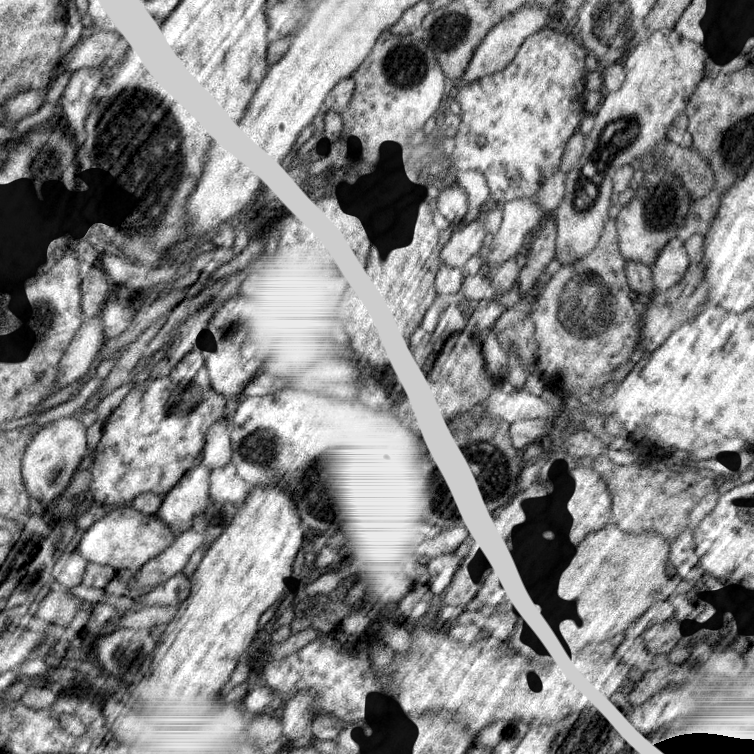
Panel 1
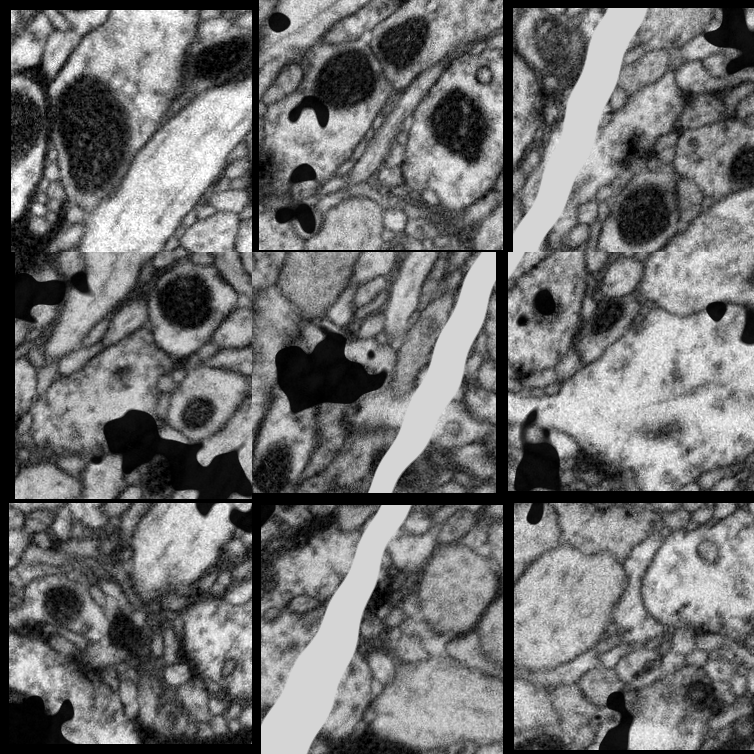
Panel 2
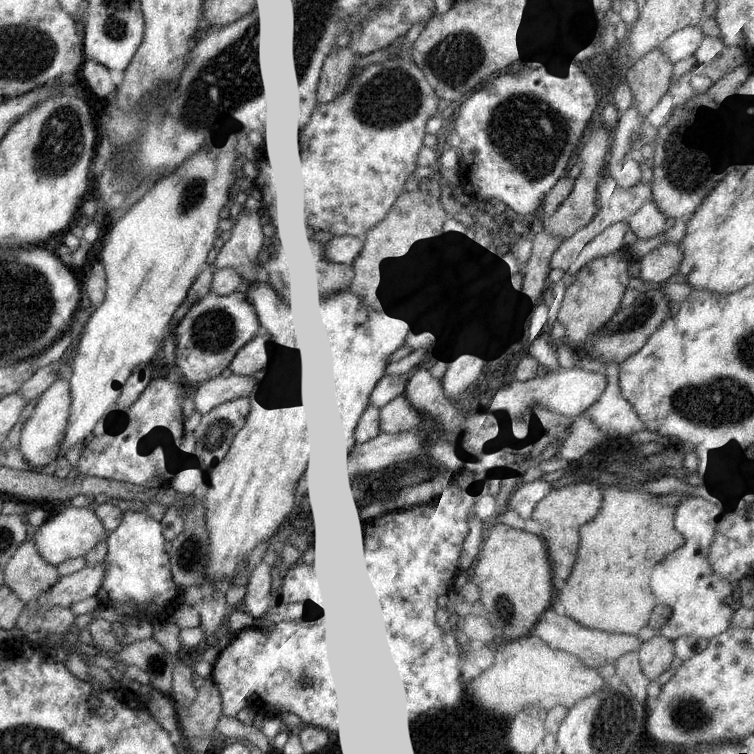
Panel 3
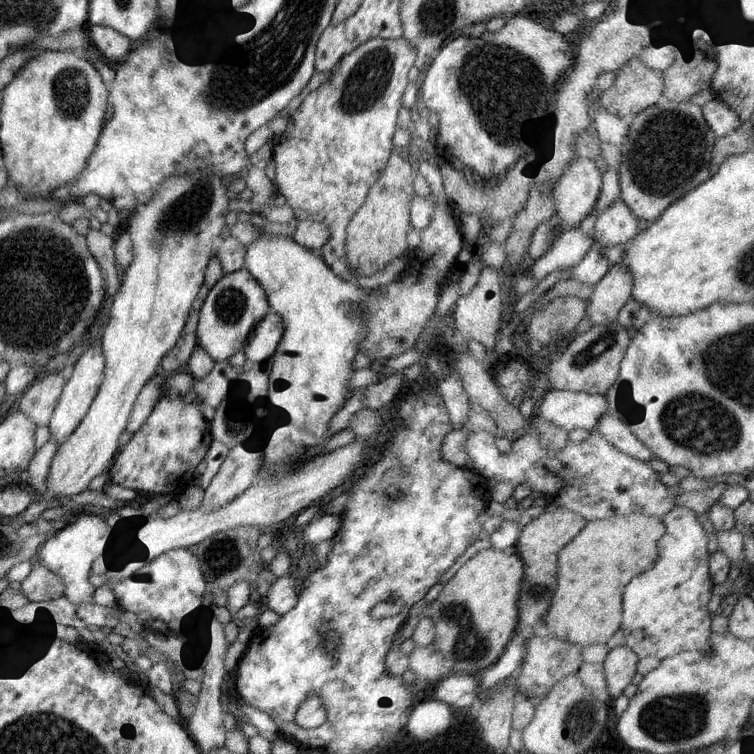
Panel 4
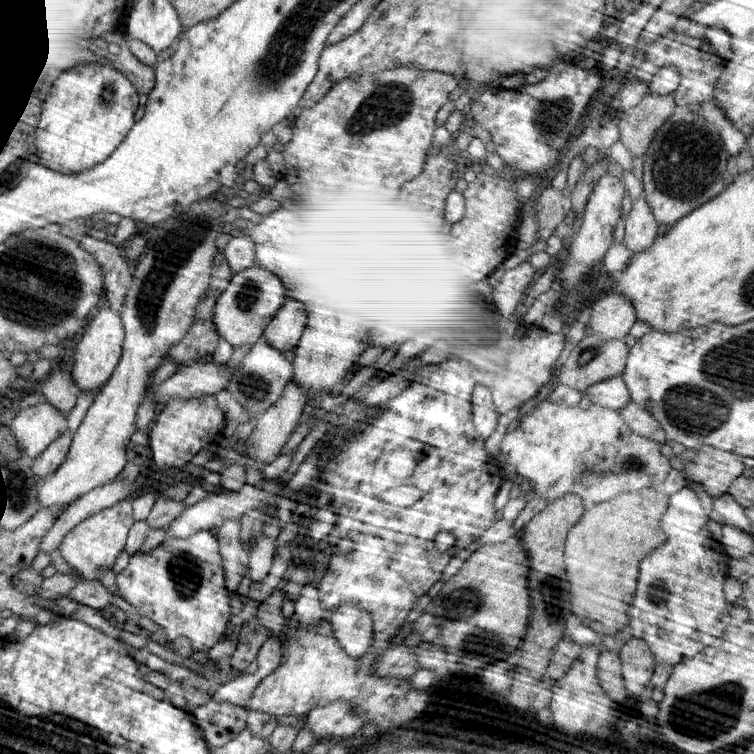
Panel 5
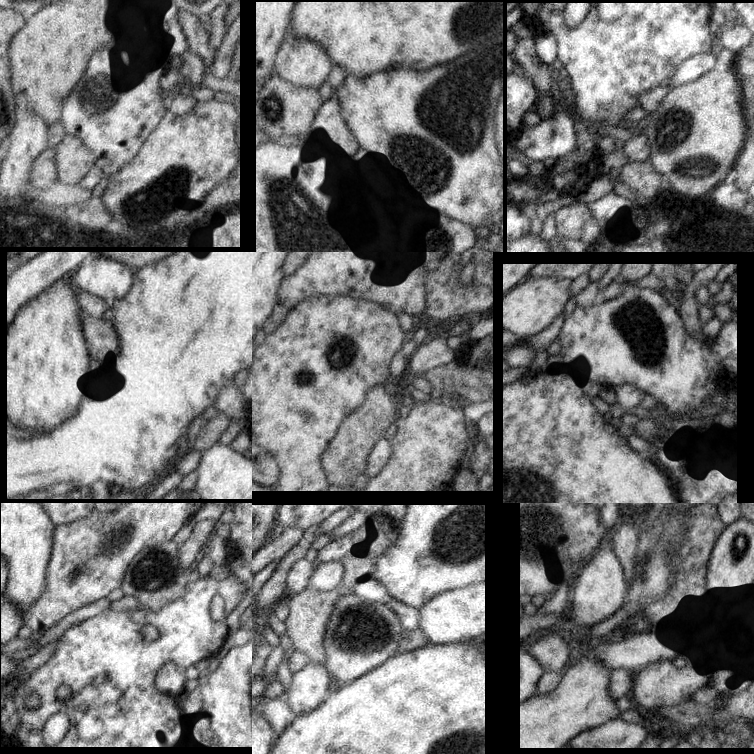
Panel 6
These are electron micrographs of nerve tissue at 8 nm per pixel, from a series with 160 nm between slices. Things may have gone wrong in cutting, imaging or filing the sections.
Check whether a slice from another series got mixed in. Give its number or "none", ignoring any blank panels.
none

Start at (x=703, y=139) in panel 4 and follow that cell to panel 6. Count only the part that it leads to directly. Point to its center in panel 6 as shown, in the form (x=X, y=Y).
(x=363, y=634)

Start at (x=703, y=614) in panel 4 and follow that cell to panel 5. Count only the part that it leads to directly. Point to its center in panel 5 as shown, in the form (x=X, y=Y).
(x=680, y=606)

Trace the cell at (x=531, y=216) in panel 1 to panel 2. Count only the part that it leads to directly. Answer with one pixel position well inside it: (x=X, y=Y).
(x=404, y=292)

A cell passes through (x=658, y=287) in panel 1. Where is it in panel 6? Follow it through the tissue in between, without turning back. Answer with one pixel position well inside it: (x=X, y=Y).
(x=304, y=63)

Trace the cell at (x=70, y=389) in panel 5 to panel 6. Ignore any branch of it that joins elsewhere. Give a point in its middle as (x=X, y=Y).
(x=553, y=652)

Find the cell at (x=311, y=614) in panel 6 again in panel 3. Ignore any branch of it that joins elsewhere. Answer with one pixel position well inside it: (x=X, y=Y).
(x=650, y=77)

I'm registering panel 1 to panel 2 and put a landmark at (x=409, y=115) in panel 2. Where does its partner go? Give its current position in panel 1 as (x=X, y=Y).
(x=461, y=107)

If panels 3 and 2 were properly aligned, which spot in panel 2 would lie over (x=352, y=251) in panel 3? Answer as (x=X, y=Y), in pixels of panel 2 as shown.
(x=295, y=234)

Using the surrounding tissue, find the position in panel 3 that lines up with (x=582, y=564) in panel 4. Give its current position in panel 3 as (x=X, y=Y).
(x=596, y=546)

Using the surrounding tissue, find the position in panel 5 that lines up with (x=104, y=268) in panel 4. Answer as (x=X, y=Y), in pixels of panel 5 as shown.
(x=112, y=267)

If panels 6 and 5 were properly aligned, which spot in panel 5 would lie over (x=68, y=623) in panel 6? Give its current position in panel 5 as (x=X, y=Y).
(x=364, y=370)

